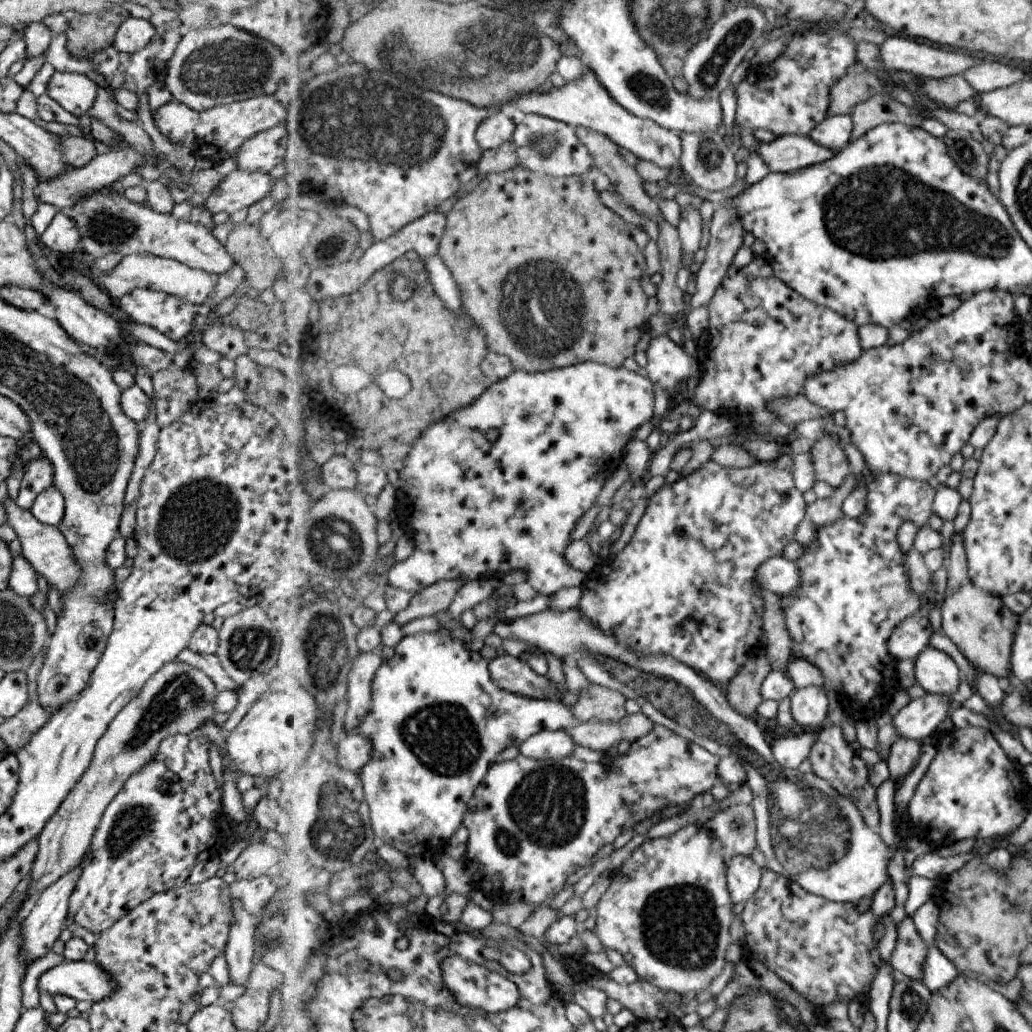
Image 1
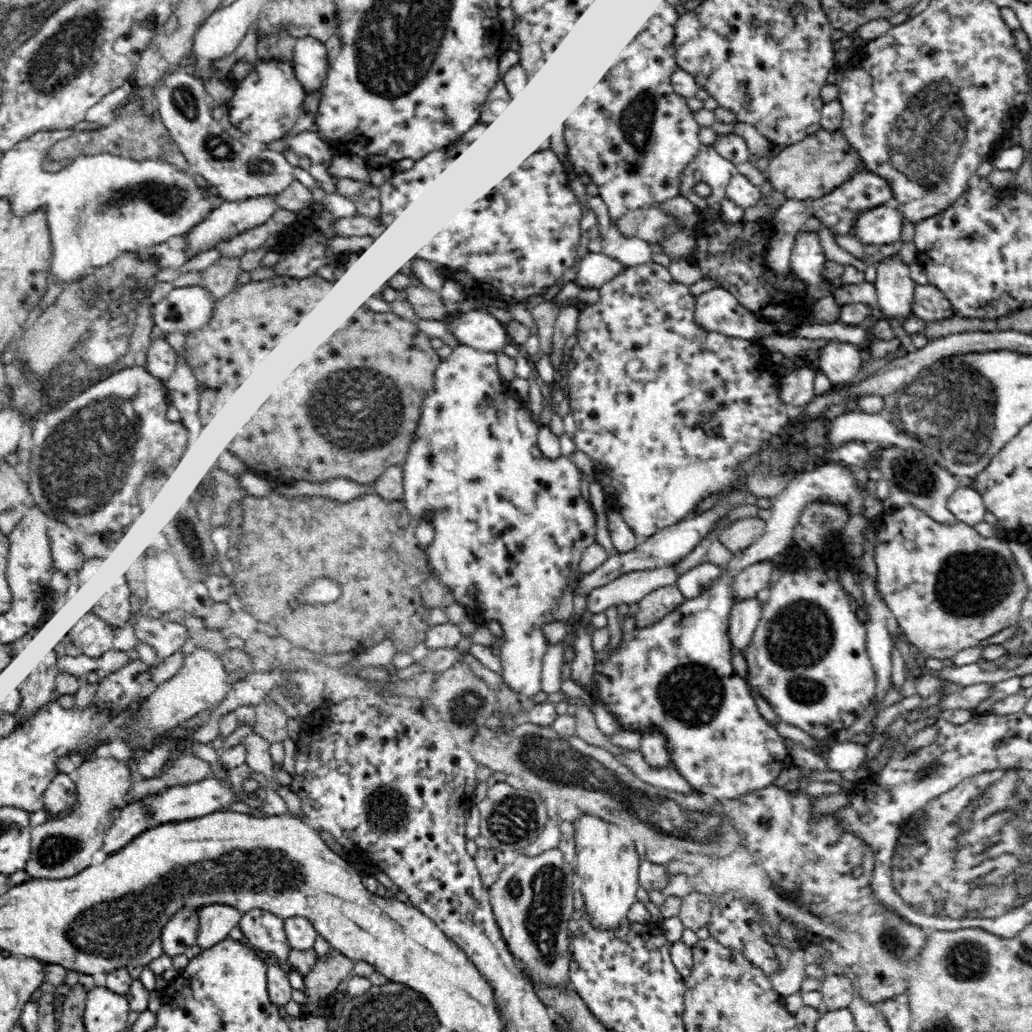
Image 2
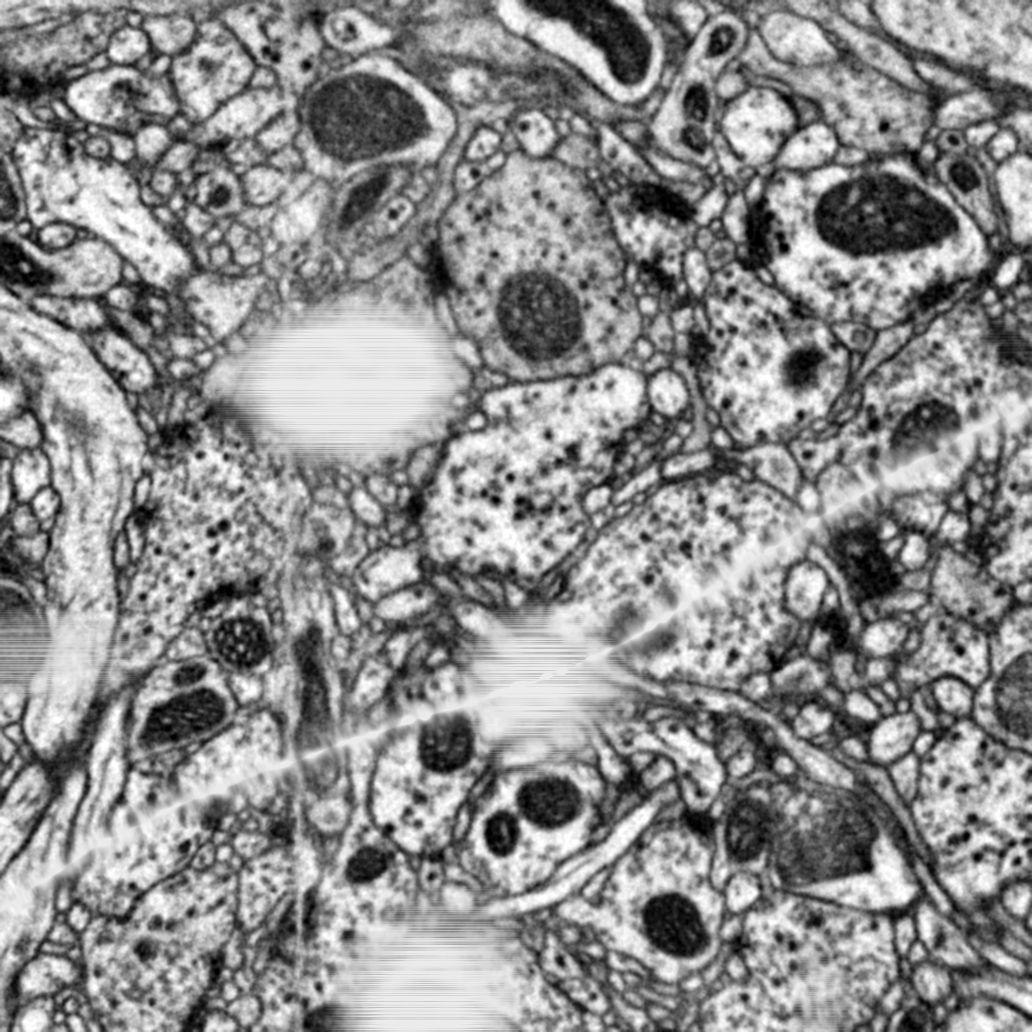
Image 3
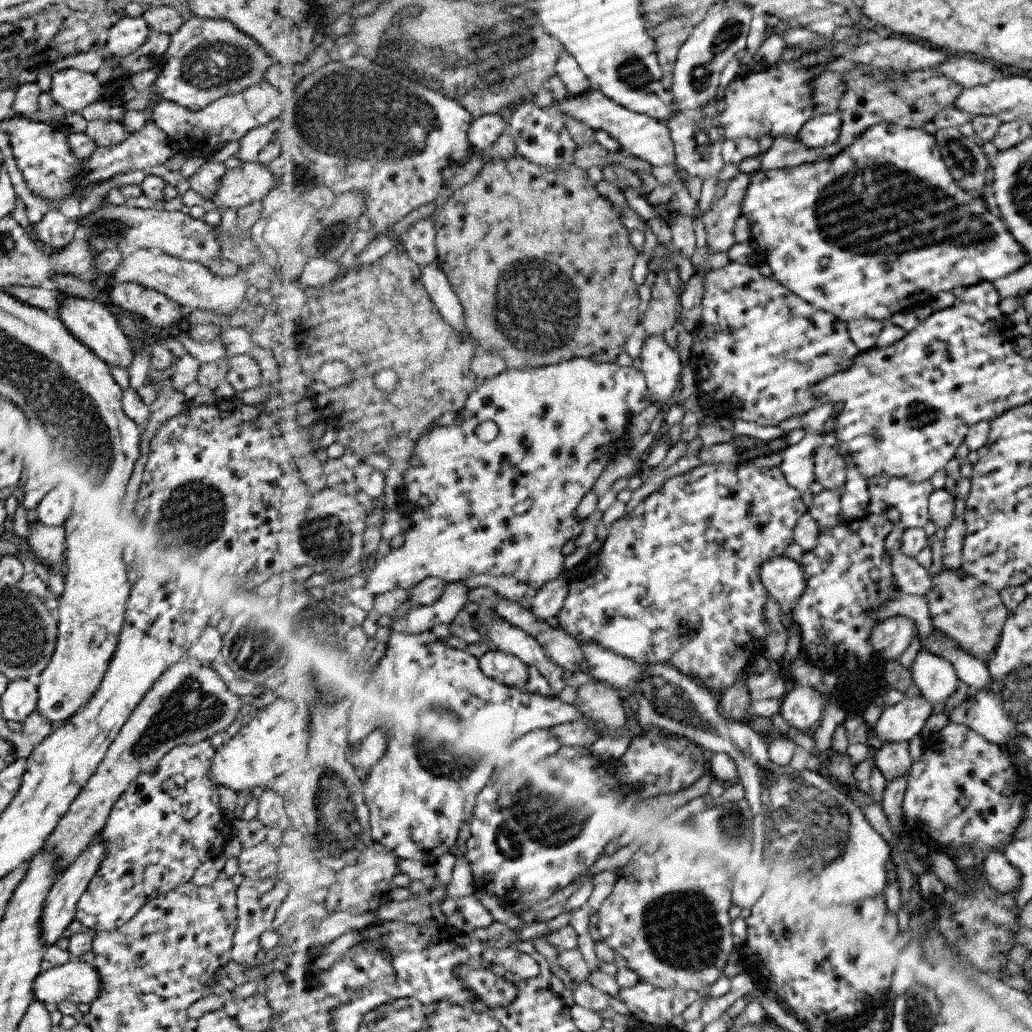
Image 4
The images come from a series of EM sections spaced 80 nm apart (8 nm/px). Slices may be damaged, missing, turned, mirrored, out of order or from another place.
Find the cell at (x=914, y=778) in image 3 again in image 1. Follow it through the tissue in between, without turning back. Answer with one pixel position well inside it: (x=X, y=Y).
(x=905, y=753)

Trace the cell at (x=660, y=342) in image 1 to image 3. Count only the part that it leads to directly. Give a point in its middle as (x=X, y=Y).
(x=669, y=396)

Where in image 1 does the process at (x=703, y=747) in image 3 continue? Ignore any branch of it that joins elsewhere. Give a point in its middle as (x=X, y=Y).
(x=437, y=720)

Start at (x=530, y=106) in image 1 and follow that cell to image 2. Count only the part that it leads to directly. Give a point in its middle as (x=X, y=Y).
(x=231, y=217)

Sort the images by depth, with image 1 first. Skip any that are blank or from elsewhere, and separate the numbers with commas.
1, 4, 2, 3

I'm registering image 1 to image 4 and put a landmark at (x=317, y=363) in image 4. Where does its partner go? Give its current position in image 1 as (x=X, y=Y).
(x=323, y=367)

